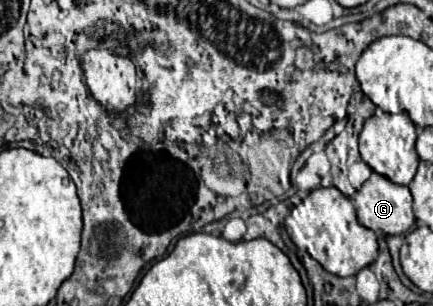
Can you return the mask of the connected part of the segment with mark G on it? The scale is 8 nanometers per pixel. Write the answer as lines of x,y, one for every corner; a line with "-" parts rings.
371,174
371,178
361,186
361,190
357,190
355,194
355,210
357,210
357,218
359,222
373,230
373,232
383,232
383,234
405,234
415,226
415,214
411,208
411,192
407,186
395,184
389,178
383,178
381,174

